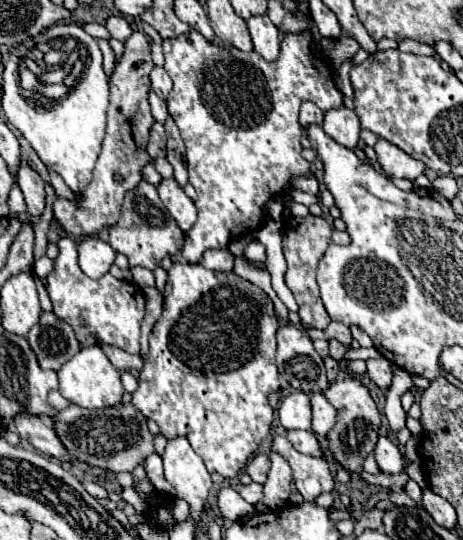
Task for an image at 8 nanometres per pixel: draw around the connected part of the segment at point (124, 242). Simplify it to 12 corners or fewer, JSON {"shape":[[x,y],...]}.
{"shape":[[145,180],[125,194],[109,244],[155,270],[185,242]]}

